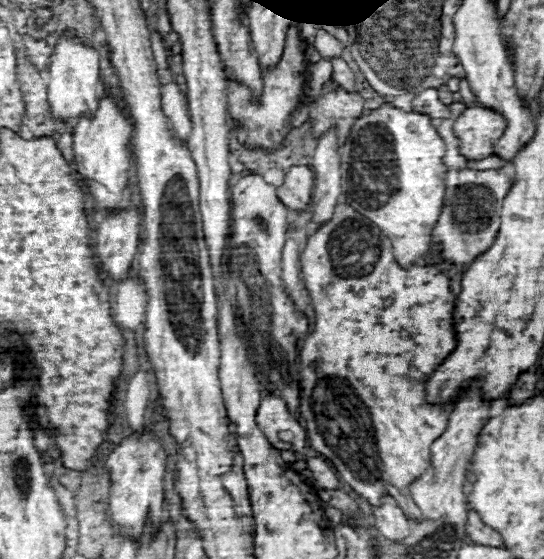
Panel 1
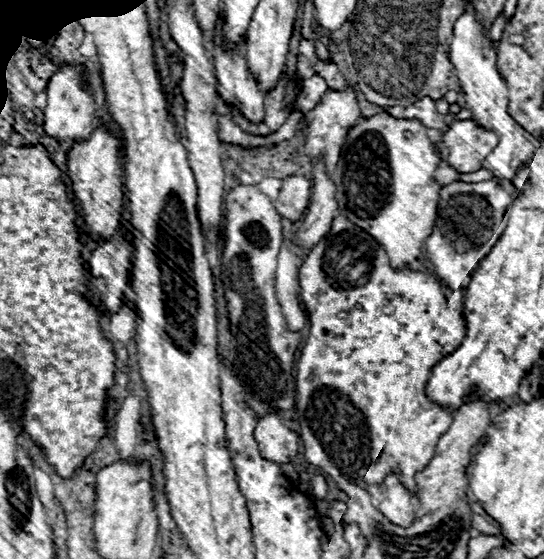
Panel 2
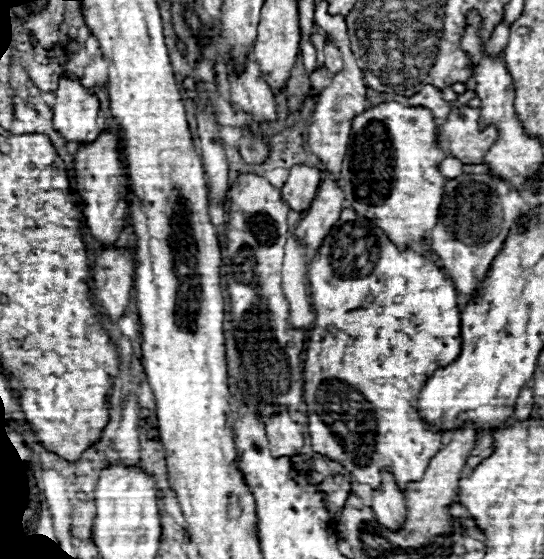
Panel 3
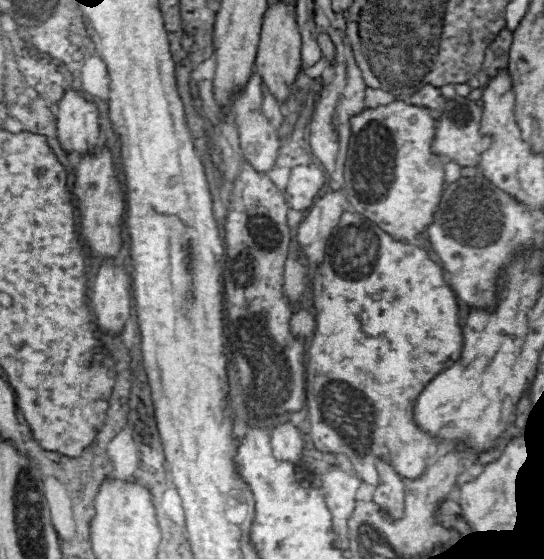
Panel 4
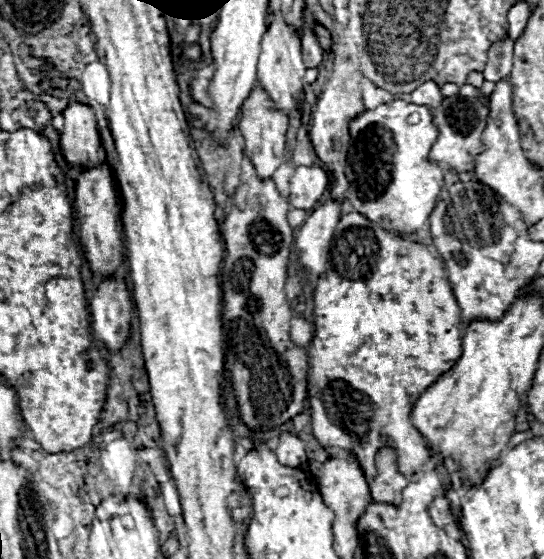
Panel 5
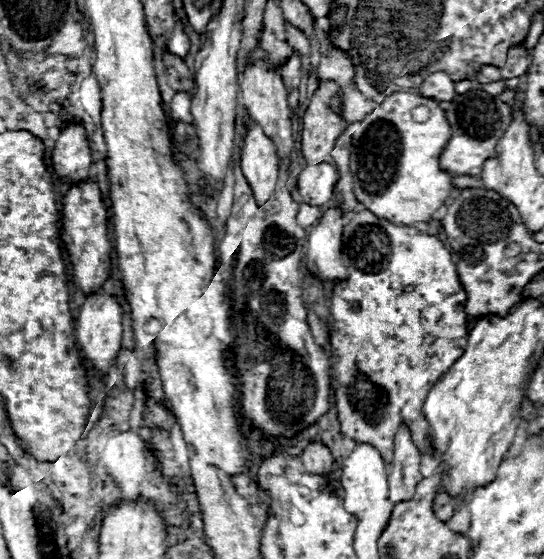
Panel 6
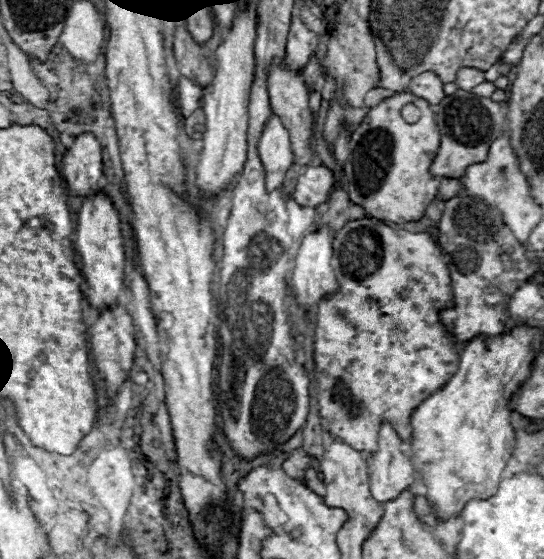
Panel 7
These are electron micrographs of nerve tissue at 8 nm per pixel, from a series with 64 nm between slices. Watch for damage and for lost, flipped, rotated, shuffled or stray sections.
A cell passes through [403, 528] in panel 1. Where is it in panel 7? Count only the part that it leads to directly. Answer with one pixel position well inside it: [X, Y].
[390, 472]

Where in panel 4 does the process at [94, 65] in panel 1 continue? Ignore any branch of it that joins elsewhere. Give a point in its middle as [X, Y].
[78, 128]

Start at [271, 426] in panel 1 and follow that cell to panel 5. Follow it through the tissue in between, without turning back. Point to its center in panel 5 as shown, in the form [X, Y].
[292, 452]

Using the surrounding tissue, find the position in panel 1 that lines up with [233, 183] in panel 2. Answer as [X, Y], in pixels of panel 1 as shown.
[239, 173]

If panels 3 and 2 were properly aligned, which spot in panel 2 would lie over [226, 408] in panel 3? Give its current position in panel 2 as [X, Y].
[220, 418]

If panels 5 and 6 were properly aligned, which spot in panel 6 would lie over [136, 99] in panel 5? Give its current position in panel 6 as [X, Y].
[126, 111]

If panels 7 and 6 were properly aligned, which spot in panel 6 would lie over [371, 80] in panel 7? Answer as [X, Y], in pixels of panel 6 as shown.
[355, 92]

